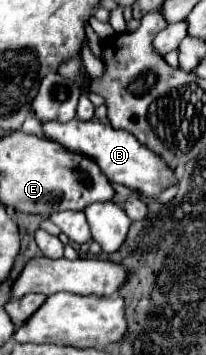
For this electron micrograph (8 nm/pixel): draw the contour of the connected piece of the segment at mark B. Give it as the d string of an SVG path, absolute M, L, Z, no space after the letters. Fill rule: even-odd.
M73 118L67 124L65 122L63 124L61 122L45 122L43 136L57 140L71 152L79 152L79 154L95 160L109 182L123 184L135 192L141 192L145 198L157 198L161 194L161 190L175 184L175 176L173 176L171 168L159 156L151 154L151 150L145 148L143 144L139 144L137 138L131 136L129 132L113 130L109 124L101 124L97 120L83 122L79 118Z

